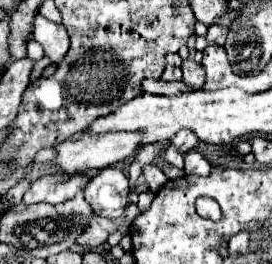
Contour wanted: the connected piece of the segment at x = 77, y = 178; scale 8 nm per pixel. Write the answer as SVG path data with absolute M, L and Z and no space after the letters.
M80 173L80 175L44 175L32 183L32 187L26 191L22 201L26 205L40 203L40 201L58 205L58 203L72 199L78 191L86 189L88 181L90 181L90 177L84 173Z

